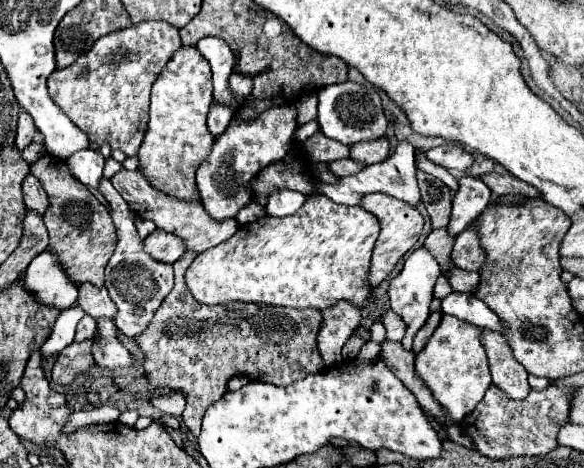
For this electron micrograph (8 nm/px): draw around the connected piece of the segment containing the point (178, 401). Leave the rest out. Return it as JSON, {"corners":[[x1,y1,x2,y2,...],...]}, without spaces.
{"corners":[[171,391,171,393,167,393,167,395,153,395,153,397,151,397,151,403,153,403,157,409,161,409,163,413,179,417,181,411,185,409,185,395,181,395,179,391]]}

